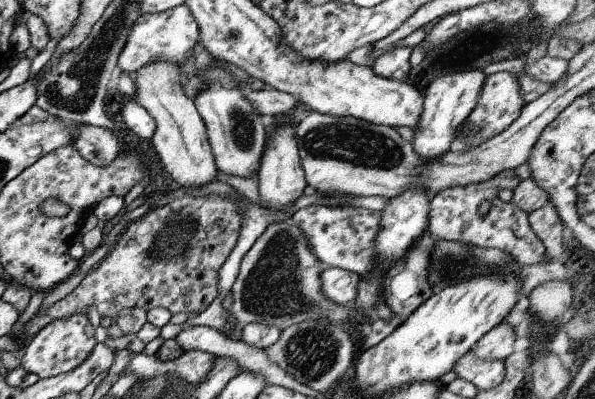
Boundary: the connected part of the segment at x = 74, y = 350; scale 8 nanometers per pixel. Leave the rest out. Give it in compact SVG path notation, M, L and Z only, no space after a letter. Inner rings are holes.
M69 315L65 319L57 319L43 327L23 347L23 352L19 356L20 367L24 371L35 373L39 378L61 375L75 369L79 363L83 363L95 344L94 327L90 325L86 315Z

